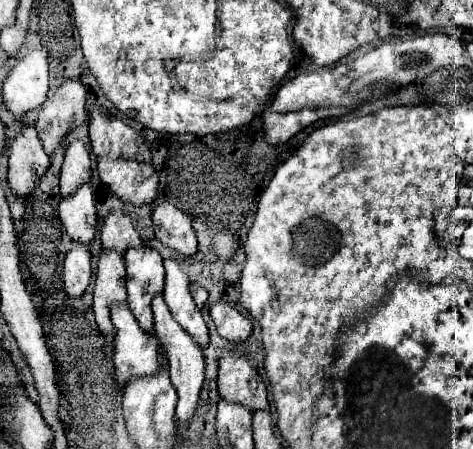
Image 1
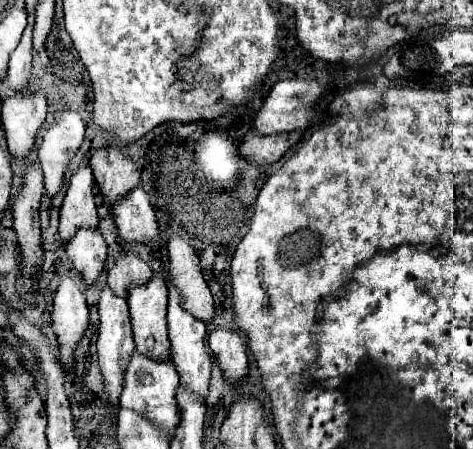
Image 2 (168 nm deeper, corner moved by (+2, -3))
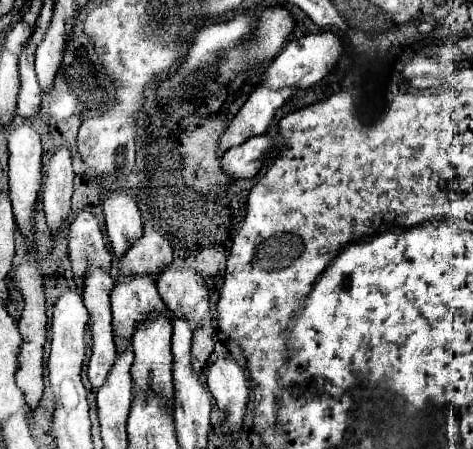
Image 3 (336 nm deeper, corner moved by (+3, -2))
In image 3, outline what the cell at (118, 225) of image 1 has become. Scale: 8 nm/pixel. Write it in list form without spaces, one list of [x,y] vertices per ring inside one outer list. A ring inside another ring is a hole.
[[[149,276],[131,278],[115,286],[111,294],[111,308],[113,308],[113,332],[117,352],[125,352],[131,344],[131,336],[137,330],[137,324],[145,320],[145,316],[161,314],[173,318],[165,302],[161,300],[155,280]]]

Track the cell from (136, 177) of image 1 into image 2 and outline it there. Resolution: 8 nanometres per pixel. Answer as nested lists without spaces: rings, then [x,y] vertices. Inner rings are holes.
[[[134,187],[112,205],[112,217],[124,241],[154,241],[158,237],[158,223],[148,195],[142,187]]]

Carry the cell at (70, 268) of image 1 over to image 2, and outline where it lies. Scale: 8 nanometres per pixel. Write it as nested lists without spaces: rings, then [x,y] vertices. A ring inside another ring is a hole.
[[[80,273],[64,277],[58,285],[54,295],[52,325],[60,343],[60,361],[64,363],[64,369],[72,369],[74,349],[88,327],[88,305]]]

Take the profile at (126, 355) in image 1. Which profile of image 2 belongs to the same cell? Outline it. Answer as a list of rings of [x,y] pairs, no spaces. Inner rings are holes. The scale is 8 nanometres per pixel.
[[[138,351],[132,353],[126,371],[124,371],[124,387],[120,393],[120,407],[134,409],[138,413],[146,413],[150,421],[158,421],[158,425],[166,425],[170,433],[174,433],[174,425],[178,425],[178,405],[174,403],[174,389],[178,387],[178,373],[172,361],[164,359],[150,359],[140,355]]]

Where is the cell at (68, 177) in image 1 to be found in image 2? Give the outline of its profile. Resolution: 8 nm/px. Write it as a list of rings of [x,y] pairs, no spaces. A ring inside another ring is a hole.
[[[88,165],[78,167],[68,183],[66,197],[60,207],[60,237],[66,243],[66,237],[74,231],[74,225],[98,225],[94,193],[94,177]]]

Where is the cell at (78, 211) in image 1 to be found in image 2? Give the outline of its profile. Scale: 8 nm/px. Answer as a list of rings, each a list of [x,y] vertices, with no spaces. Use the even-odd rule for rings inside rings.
[[[78,227],[64,247],[74,267],[82,273],[84,281],[92,285],[106,261],[106,241],[102,239],[100,231],[90,227]]]

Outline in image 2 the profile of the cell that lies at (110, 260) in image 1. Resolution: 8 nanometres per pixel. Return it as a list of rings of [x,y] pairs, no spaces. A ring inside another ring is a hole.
[[[108,283],[100,291],[98,313],[100,313],[100,327],[98,327],[98,363],[100,363],[100,371],[104,375],[104,389],[106,389],[108,401],[112,405],[118,405],[118,389],[122,389],[122,369],[126,369],[126,357],[130,357],[130,353],[134,351],[134,339],[132,339],[132,327],[130,327],[126,299],[118,297],[110,289]]]

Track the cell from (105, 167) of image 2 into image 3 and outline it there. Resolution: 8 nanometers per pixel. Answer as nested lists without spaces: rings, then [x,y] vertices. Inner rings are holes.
[[[111,190],[111,194],[103,202],[103,210],[107,236],[111,240],[115,256],[121,258],[129,250],[129,244],[137,242],[143,234],[141,214],[135,200],[121,190]]]

